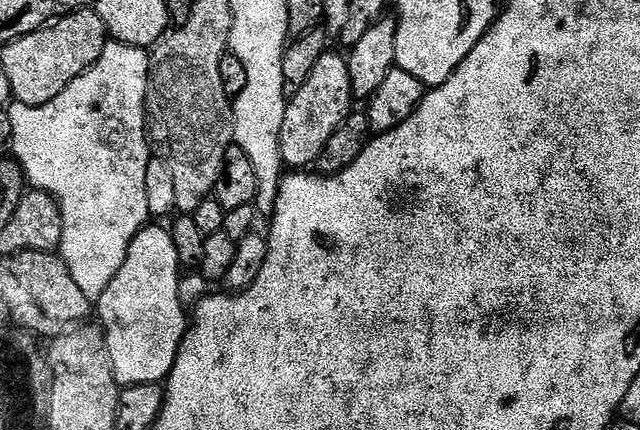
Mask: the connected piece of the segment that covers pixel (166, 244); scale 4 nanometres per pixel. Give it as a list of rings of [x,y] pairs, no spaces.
[[[153,224],[157,226],[147,226],[140,230],[140,228],[132,235],[133,240],[126,245],[125,257],[122,259],[119,272],[112,278],[111,284],[104,289],[103,296],[98,298],[96,303],[99,310],[99,324],[105,333],[105,339],[107,340],[108,354],[111,356],[112,370],[115,372],[115,378],[120,387],[134,386],[135,384],[141,383],[153,383],[164,381],[174,366],[174,362],[178,356],[178,348],[181,347],[182,340],[185,338],[185,333],[188,330],[189,316],[186,307],[182,304],[181,298],[181,279],[183,277],[183,267],[181,261],[178,258],[176,251],[174,238],[170,229],[159,227],[162,225]]]

